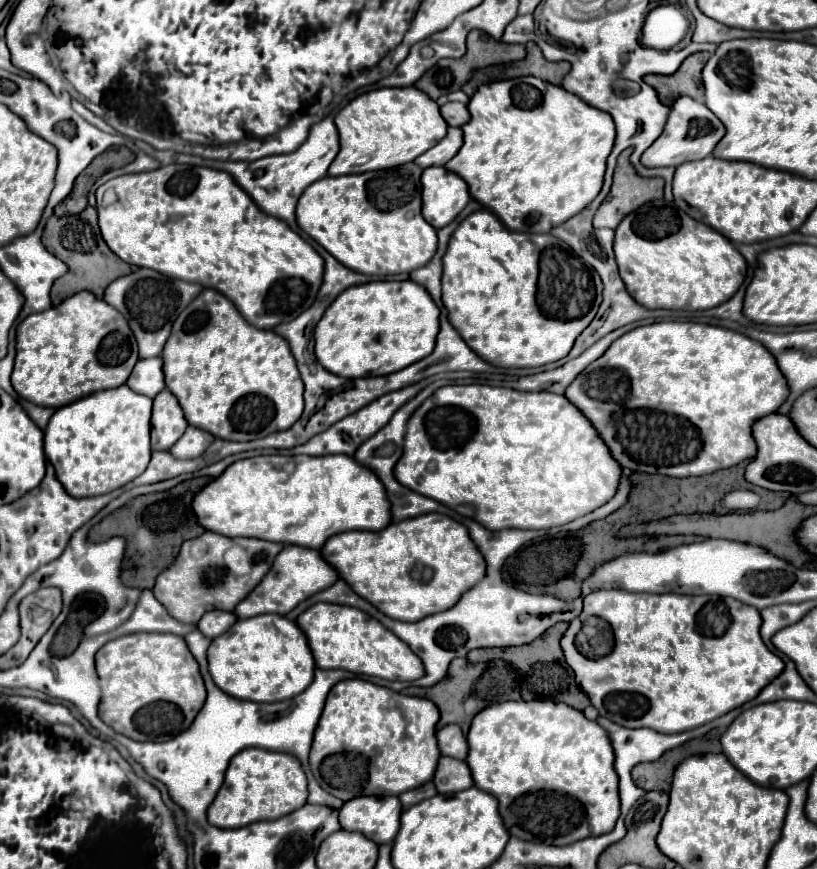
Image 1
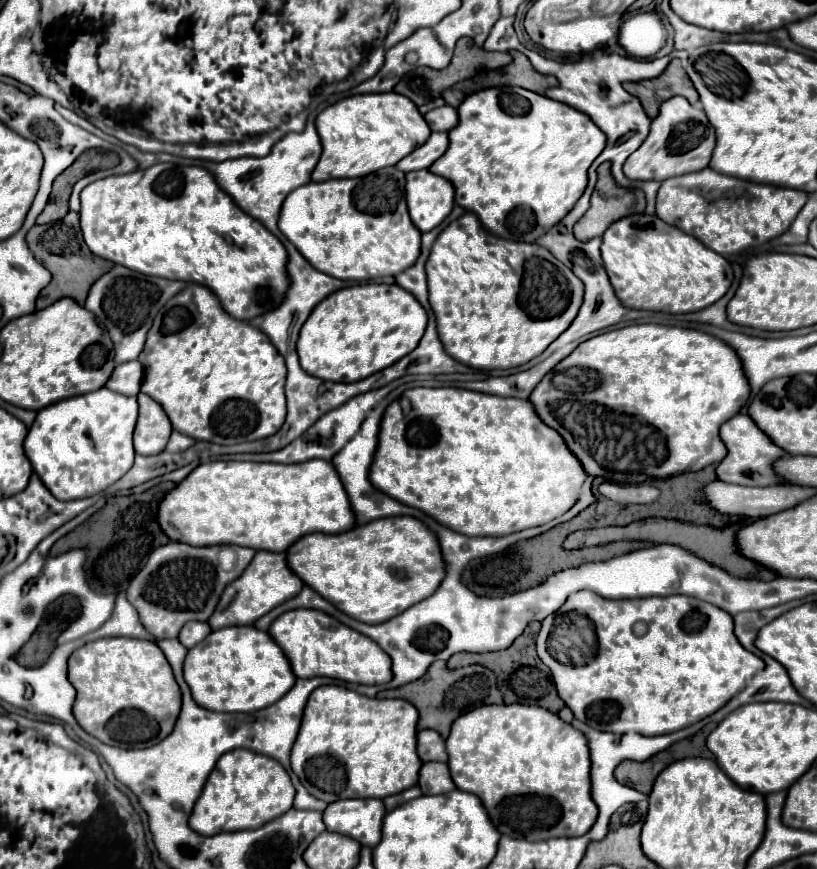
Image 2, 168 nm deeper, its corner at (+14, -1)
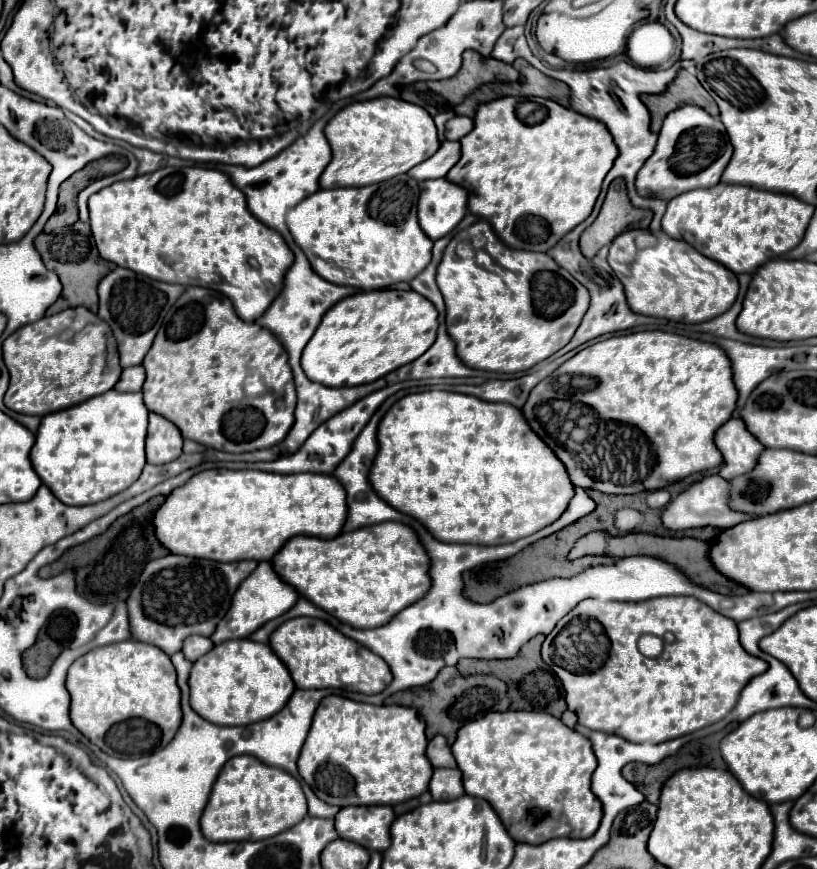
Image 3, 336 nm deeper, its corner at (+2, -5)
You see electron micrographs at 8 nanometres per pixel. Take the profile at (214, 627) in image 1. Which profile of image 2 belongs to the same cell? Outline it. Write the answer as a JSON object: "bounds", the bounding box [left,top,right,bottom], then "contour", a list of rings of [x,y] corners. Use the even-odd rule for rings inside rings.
{"bounds":[178,621,212,649],"contour":[[[188,621],[188,623],[182,627],[178,639],[180,639],[180,643],[182,643],[184,647],[192,649],[192,647],[198,645],[200,641],[204,641],[204,637],[208,637],[210,631],[212,631],[212,629],[210,629],[210,625],[208,625],[206,621]]]}

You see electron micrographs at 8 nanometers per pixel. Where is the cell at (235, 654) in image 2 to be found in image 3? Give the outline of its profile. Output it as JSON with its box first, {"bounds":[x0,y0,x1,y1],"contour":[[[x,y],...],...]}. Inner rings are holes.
{"bounds":[190,639,294,725],"contour":[[[236,639],[216,645],[200,657],[190,671],[190,707],[214,725],[250,725],[278,713],[294,691],[294,681],[288,669],[270,645],[254,643],[250,639]]]}

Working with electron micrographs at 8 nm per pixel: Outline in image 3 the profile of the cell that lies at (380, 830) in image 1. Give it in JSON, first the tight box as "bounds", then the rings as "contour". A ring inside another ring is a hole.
{"bounds":[336,805,396,853],"contour":[[[390,805],[344,807],[336,815],[336,831],[342,839],[382,853],[390,845],[390,825],[394,819],[396,815]]]}

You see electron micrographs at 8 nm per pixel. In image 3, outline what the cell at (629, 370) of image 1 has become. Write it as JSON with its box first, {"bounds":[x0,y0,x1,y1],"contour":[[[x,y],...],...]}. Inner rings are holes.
{"bounds":[520,331,736,495],"contour":[[[638,331],[610,337],[578,351],[530,391],[520,411],[532,431],[562,461],[572,485],[622,495],[640,493],[642,489],[656,491],[692,473],[720,467],[722,455],[714,445],[714,433],[732,417],[734,409],[736,387],[732,385],[732,365],[728,365],[728,357],[724,357],[720,347],[676,333]],[[646,439],[656,457],[648,475]]]}

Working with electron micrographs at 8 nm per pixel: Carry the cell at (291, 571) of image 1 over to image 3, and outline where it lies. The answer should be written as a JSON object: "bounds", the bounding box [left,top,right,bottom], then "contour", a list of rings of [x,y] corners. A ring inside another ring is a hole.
{"bounds":[210,561,298,645],"contour":[[[268,561],[258,563],[256,571],[248,579],[244,579],[240,589],[234,593],[228,613],[224,615],[224,619],[220,621],[216,631],[210,635],[210,639],[212,639],[214,645],[230,641],[230,639],[244,639],[244,637],[252,635],[266,621],[286,613],[296,603],[296,599],[298,599],[298,593],[288,583],[282,583],[282,579],[278,579],[274,575],[274,571],[272,571]]]}

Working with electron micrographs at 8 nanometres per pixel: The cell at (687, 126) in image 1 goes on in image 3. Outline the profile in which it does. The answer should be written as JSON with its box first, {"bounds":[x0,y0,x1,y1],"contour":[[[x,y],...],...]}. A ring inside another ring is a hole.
{"bounds":[636,105,732,201],"contour":[[[684,105],[672,111],[662,125],[658,145],[652,157],[636,175],[636,191],[640,197],[656,197],[670,201],[692,189],[706,189],[720,183],[720,177],[732,157],[732,145],[720,119],[714,119],[696,105]]]}

